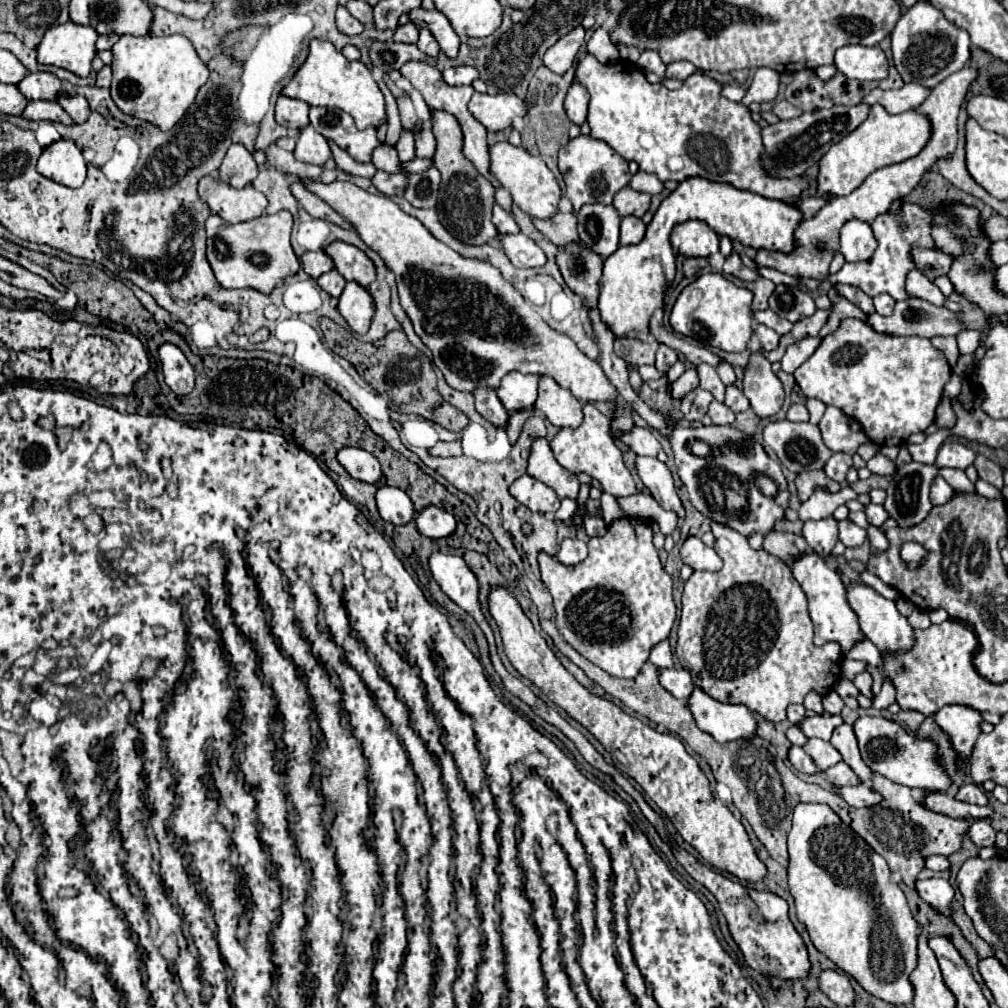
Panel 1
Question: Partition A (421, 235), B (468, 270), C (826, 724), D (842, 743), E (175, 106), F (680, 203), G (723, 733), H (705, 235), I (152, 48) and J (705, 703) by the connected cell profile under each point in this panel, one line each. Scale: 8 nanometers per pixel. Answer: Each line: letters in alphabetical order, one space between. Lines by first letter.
A B
C
D
E I
F
G J
H

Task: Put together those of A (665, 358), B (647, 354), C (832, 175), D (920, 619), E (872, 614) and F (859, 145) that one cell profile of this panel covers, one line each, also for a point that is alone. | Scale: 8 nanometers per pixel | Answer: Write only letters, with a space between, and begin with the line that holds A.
A
B
C F
D
E

